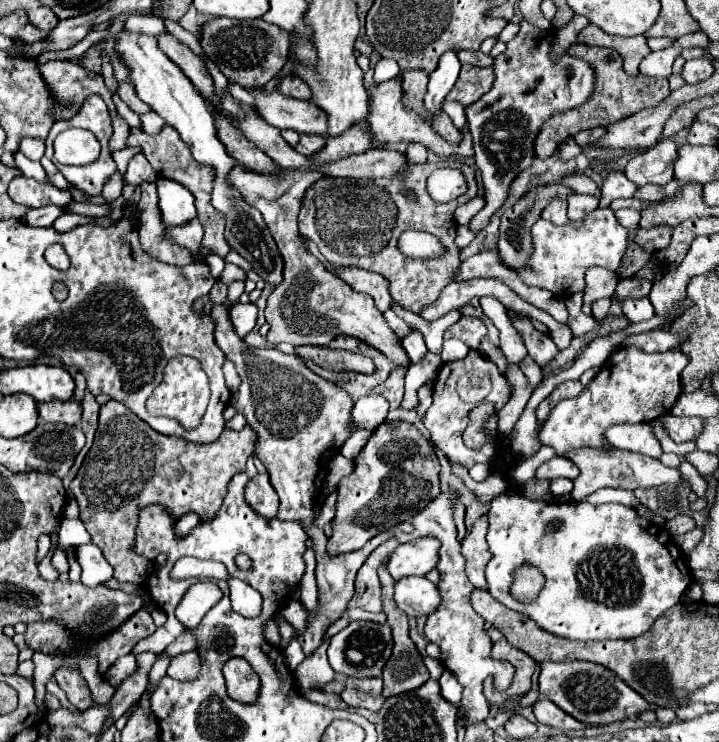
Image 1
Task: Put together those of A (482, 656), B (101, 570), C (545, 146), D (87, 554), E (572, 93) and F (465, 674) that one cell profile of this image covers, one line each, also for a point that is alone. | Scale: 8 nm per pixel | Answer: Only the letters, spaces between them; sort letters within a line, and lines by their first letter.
A F
B D
C
E

